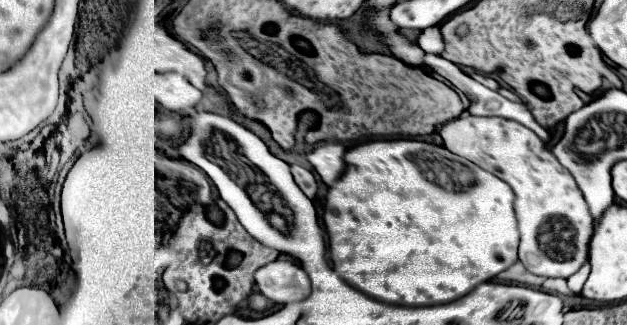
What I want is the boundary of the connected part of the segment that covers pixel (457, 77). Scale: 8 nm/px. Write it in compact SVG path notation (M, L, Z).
M424 54L424 66L432 68L436 74L440 74L442 78L446 78L452 86L456 86L460 92L464 92L464 94L468 96L468 100L470 100L470 104L472 104L472 106L470 106L470 114L474 114L474 116L497 116L514 120L530 128L545 143L551 140L549 131L538 124L525 104L506 100L502 94L498 94L498 92L494 92L494 90L482 86L480 82L476 82L474 78L470 78L468 74L464 74L464 72L460 70L460 66L456 66L454 62L448 62L446 58L442 58L442 56L438 56L438 54Z

